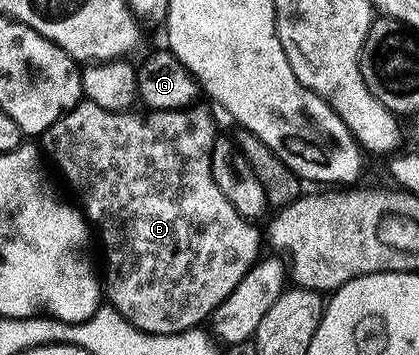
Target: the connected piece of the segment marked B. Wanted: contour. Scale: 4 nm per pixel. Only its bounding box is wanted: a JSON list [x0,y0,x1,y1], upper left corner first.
[42,101,266,335]

